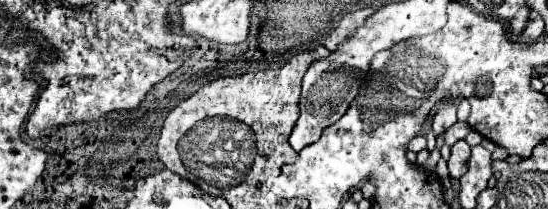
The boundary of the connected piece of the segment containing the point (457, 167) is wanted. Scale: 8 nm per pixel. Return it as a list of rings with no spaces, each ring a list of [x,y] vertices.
[[[458,141],[452,147],[452,155],[450,155],[450,161],[448,161],[450,179],[460,179],[466,173],[468,157],[470,157],[470,145],[466,141]]]

